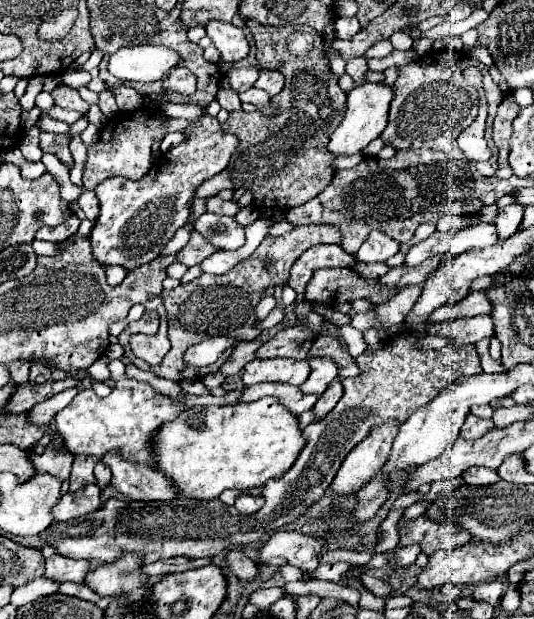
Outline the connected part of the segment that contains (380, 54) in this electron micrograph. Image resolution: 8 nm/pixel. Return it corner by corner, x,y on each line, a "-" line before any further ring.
388,40
384,42
378,42
374,46
370,46
366,52
364,52
364,58
384,58
392,52
392,44

